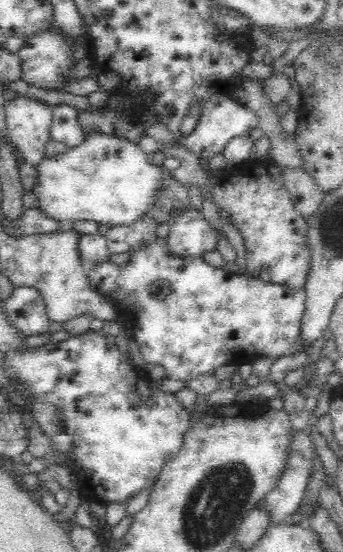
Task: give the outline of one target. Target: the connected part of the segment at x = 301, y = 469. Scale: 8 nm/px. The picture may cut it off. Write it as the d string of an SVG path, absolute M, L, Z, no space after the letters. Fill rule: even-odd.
M292 427L288 431L288 447L286 447L284 471L282 471L278 483L274 483L274 487L263 497L263 506L269 513L272 524L287 522L289 517L295 513L302 501L303 493L306 491L308 479L312 475L312 464L316 456L319 457L319 454L313 442L313 437L304 428L296 430Z

